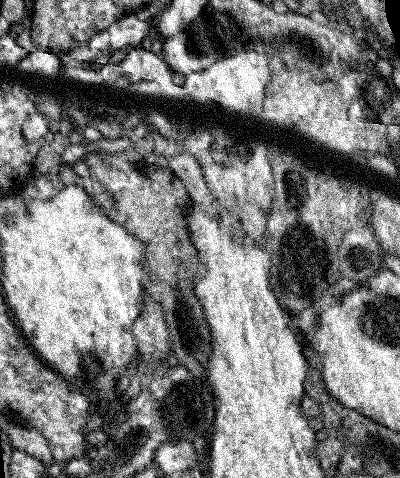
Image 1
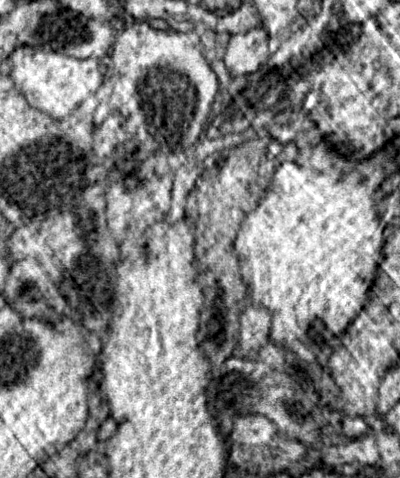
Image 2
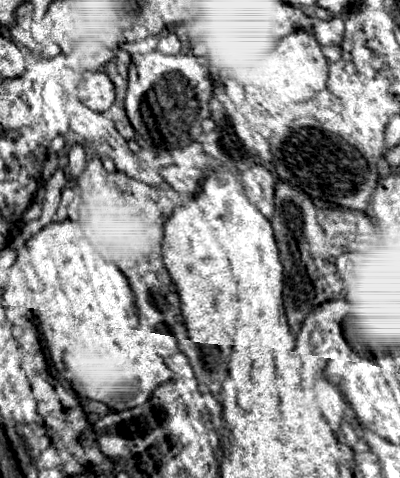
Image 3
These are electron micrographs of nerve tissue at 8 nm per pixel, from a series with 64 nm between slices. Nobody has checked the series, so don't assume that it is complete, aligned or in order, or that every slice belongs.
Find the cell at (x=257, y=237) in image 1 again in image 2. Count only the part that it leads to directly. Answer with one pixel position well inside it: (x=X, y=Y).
(x=151, y=203)

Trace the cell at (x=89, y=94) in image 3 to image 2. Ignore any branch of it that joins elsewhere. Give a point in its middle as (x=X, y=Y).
(x=245, y=54)

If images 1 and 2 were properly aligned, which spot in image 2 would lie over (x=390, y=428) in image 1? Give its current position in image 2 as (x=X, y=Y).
(x=32, y=471)

